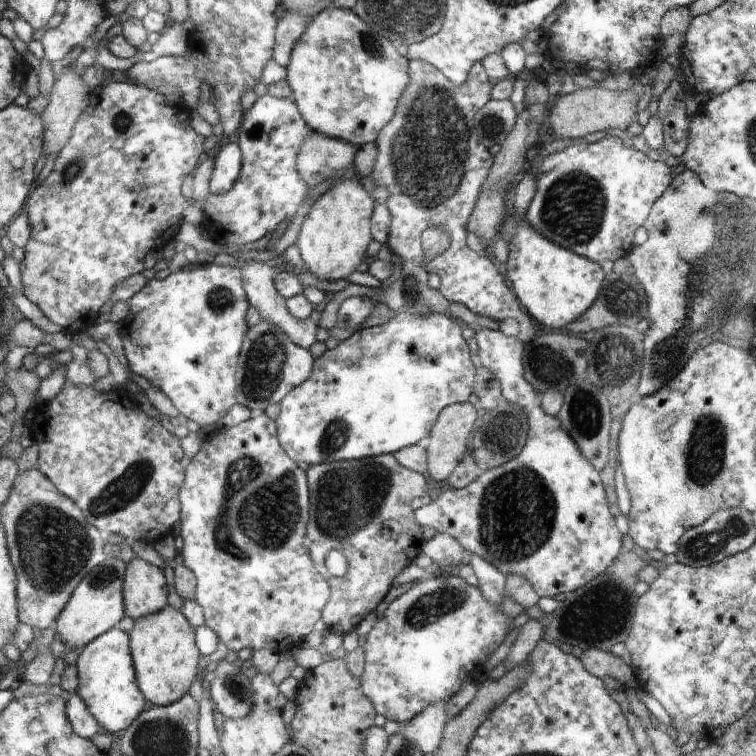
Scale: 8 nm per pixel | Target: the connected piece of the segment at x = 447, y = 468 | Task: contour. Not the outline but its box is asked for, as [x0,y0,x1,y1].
[424,401,476,481]

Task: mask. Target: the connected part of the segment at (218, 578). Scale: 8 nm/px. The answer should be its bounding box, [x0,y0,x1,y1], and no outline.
[178,412,330,654]

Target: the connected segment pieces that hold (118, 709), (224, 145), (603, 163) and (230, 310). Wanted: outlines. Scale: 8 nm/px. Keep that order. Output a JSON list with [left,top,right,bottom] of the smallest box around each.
[[78,626,154,733],[209,139,241,192],[525,134,672,262],[119,262,249,428]]

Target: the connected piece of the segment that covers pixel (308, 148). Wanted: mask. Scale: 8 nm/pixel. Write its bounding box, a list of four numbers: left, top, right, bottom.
[297,131,358,189]

